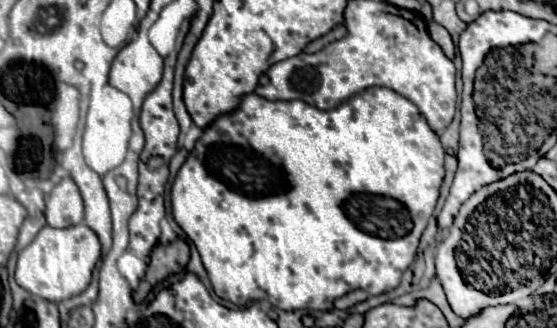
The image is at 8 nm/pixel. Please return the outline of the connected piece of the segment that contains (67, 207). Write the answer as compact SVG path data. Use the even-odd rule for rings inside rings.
M64 177L52 193L46 197L46 223L50 227L62 229L70 225L78 225L84 219L82 197L78 195L78 187L70 177Z

